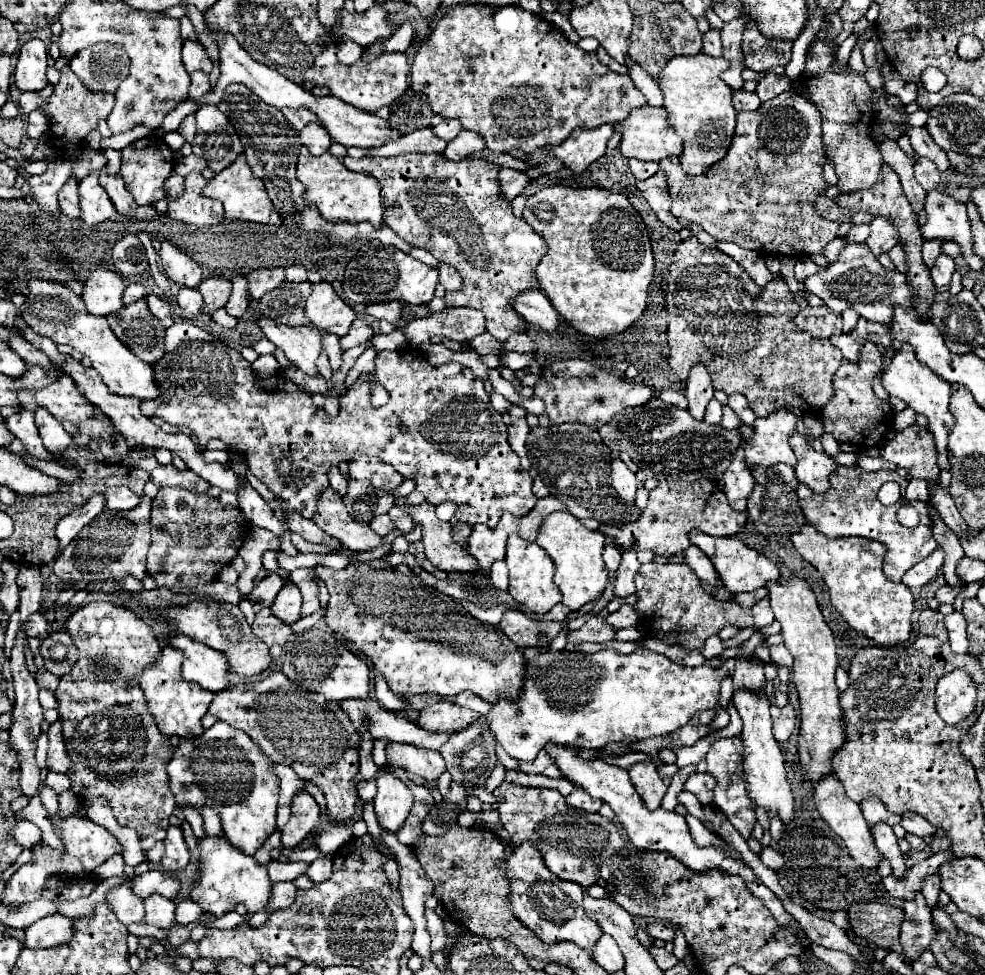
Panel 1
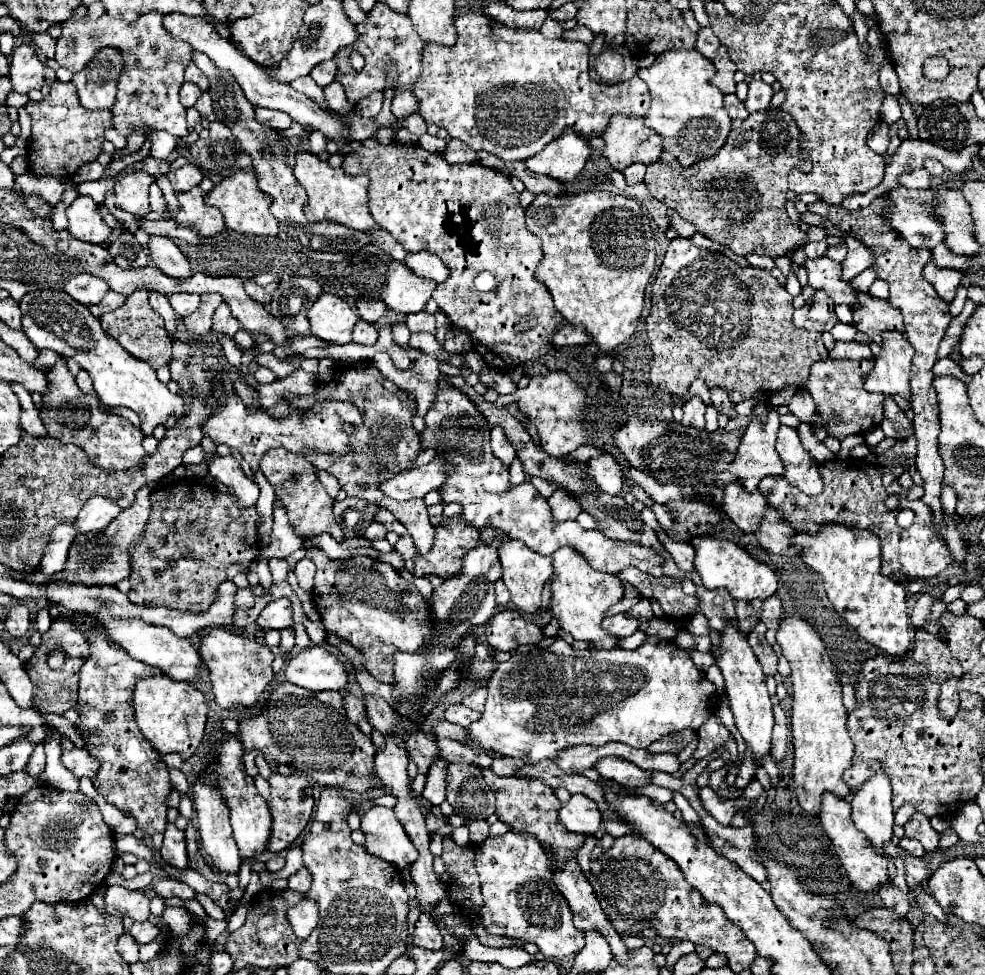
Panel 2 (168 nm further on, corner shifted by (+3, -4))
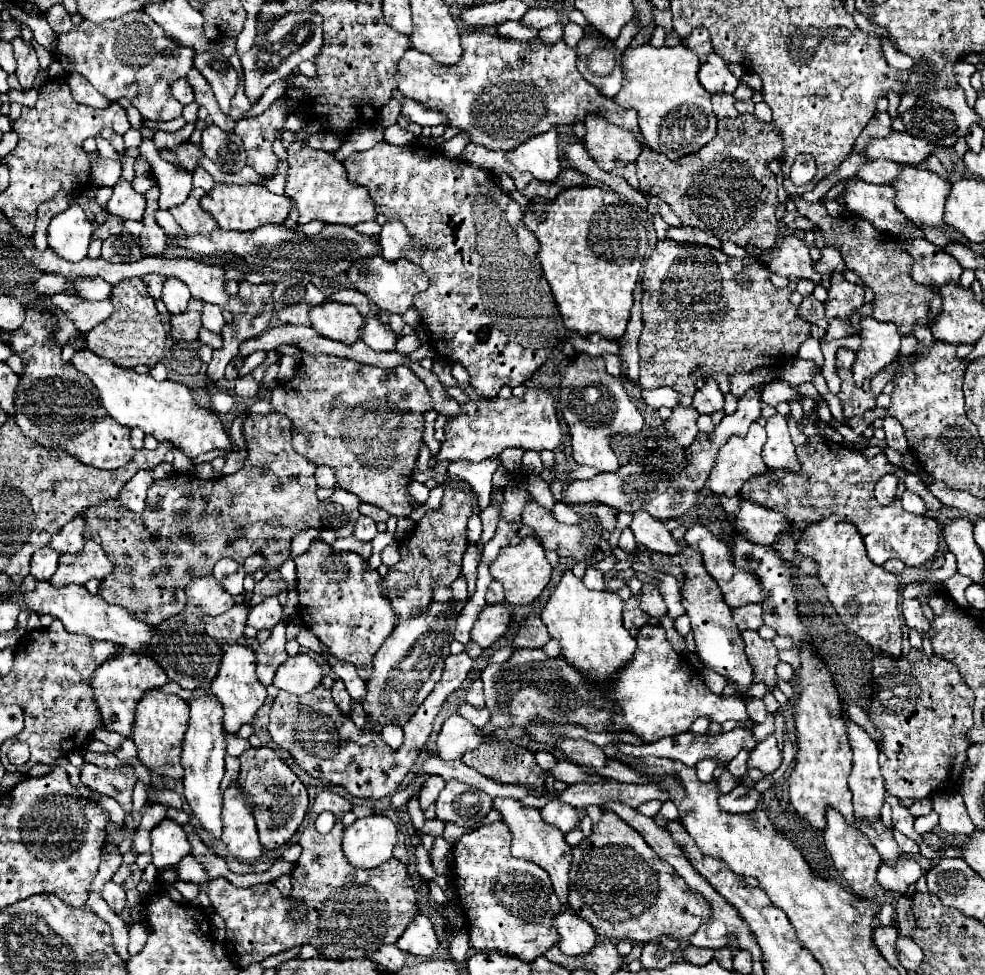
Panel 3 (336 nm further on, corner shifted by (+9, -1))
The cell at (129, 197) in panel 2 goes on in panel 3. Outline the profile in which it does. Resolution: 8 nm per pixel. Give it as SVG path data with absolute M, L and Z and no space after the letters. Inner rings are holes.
M120 178L118 186L112 188L112 196L106 204L106 210L124 220L142 220L144 208L146 208L144 196L138 194L128 180Z

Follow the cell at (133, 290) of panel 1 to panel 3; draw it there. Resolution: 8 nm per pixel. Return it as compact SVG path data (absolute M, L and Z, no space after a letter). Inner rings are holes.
M56 294L50 300L58 308L62 308L64 312L70 314L70 318L74 320L76 328L80 328L80 332L90 332L98 322L106 320L114 310L110 298L100 300L100 302L88 302L74 294Z

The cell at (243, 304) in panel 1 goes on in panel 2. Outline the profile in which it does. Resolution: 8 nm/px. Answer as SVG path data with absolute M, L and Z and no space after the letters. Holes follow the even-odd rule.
M222 303L222 305L216 309L216 313L214 313L212 319L214 319L212 329L214 329L216 333L224 333L224 335L228 335L228 337L234 337L234 333L240 329L240 321L236 321L236 317L232 315L232 311L228 309L226 303Z

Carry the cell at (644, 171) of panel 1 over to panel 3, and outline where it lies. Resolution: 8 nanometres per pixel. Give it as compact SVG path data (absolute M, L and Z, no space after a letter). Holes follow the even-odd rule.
M628 163L623 168L615 168L612 174L623 177L629 183L631 187L638 189L639 181L636 175L635 163Z

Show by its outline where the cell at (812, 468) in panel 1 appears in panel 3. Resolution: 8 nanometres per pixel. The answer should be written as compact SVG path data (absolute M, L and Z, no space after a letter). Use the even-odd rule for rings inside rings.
M774 414L766 422L766 432L768 432L768 442L762 450L764 462L768 468L782 468L790 472L800 472L800 462L796 460L796 450L788 434L788 422L784 416Z

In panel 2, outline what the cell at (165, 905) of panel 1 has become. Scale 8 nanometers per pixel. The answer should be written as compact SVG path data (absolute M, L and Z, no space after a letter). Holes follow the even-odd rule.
M114 885L106 889L104 909L120 919L130 917L134 921L146 921L150 917L150 899L142 891L130 891Z

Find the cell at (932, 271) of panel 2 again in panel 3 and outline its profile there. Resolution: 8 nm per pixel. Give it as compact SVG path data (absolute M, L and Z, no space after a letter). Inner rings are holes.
M926 238L898 239L902 249L910 252L914 258L912 278L918 284L928 286L932 290L940 290L946 284L958 284L962 266L956 262L956 258L952 258L950 254L946 254L942 248L934 246L932 242L926 242Z

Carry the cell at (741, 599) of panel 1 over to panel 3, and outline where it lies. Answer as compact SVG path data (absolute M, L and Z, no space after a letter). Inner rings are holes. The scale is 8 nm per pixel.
M746 604L732 610L734 622L740 632L744 630L758 630L762 626L762 608L760 604Z

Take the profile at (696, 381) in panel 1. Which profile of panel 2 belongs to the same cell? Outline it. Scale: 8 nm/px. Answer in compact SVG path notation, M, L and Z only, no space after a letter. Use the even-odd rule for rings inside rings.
M694 397L688 403L684 403L682 409L684 409L682 425L696 427L696 429L704 429L704 411L706 411L706 405L698 397Z

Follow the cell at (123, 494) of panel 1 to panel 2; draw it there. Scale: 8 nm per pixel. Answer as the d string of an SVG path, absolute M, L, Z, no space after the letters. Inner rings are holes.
M92 497L78 513L78 519L74 521L76 533L98 533L102 531L116 515L120 513L120 507L110 501L108 497Z

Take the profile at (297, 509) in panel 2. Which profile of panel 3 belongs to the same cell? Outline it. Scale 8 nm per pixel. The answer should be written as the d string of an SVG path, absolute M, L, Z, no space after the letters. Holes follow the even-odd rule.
M270 412L266 416L248 414L244 420L248 456L240 472L218 480L202 480L196 474L174 472L150 486L146 510L142 514L130 514L130 510L118 508L116 502L106 502L104 506L92 506L86 510L86 538L100 542L110 562L114 562L114 572L100 584L100 596L106 602L134 610L134 614L156 626L158 622L182 612L186 608L184 586L192 578L210 574L214 564L226 556L234 558L238 564L244 564L244 560L254 552L264 554L268 560L266 572L278 570L290 556L294 534L310 528L322 528L322 518L318 512L320 500L316 496L318 486L314 480L316 466L292 448L290 432L290 420L278 412Z

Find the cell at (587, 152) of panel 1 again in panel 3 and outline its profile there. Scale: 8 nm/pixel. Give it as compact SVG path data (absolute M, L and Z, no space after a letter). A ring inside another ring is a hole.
M548 130L546 134L540 134L538 138L530 138L526 146L518 146L518 150L510 150L506 158L520 170L530 172L534 178L552 182L558 178L562 166L560 166L560 150L558 150L558 132Z

